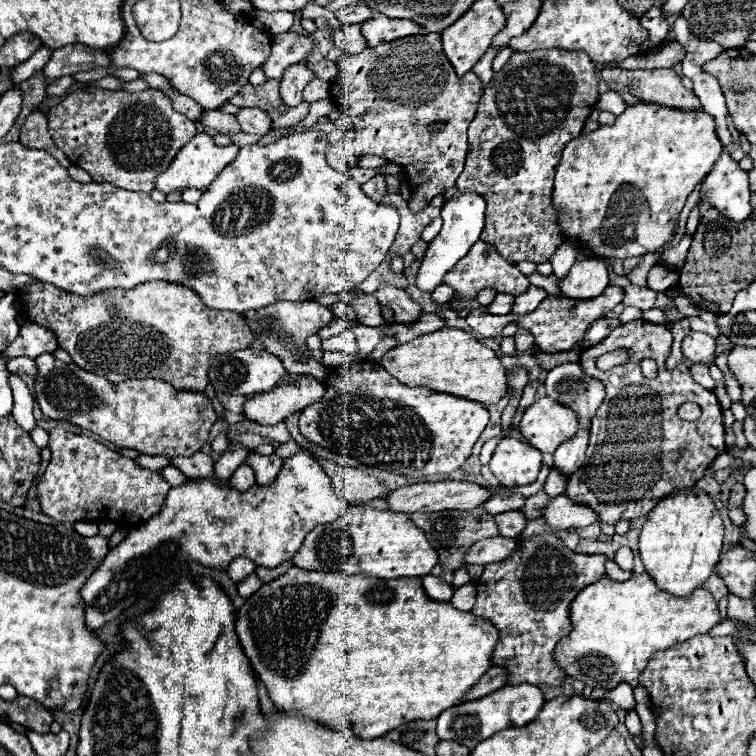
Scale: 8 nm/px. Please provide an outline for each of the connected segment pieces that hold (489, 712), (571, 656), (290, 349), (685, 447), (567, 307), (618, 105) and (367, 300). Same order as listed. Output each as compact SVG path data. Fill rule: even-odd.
M520 683L520 685L506 685L500 691L494 691L486 697L480 697L476 701L466 701L456 707L446 709L440 713L438 721L438 737L440 739L452 739L460 741L468 749L474 749L482 739L488 739L490 735L508 729L508 727L522 727L530 723L542 709L544 705L544 695L536 685L530 683Z
M648 573L632 575L624 583L602 577L578 593L570 611L572 633L558 643L556 663L568 677L608 691L620 683L636 687L640 673L656 651L708 633L722 621L718 603L706 587L696 589L688 597L674 597L658 589Z
M306 299L306 301L276 301L272 305L266 305L262 309L250 309L250 311L244 311L244 321L246 325L250 327L250 331L254 333L256 341L262 343L264 351L276 355L286 373L296 373L296 375L302 375L302 373L312 373L316 379L322 379L324 373L326 373L326 367L320 365L308 345L306 345L306 339L314 333L318 333L318 329L326 327L334 315L330 313L330 307L324 307L320 305L316 299Z
M636 319L630 323L624 323L616 327L604 341L598 345L588 347L580 355L580 367L588 377L598 379L606 387L606 395L602 405L598 407L596 415L592 417L590 425L590 451L594 451L594 457L588 459L588 463L566 481L566 495L594 511L600 513L600 521L614 525L618 519L638 519L646 517L652 507L668 493L684 487L694 487L696 481L704 475L704 471L710 467L710 463L726 449L724 445L724 425L722 425L722 407L716 399L716 395L704 387L700 387L688 371L686 363L678 363L672 369L666 369L666 357L670 355L670 343L672 333L668 325L654 325L644 319ZM616 349L626 349L630 353L628 361L610 369L600 371L596 369L596 359L604 353L612 353ZM652 357L658 363L658 375L654 379L646 379L640 369L640 361ZM686 401L694 401L700 405L702 415L696 421L682 421L678 417L678 407Z
M608 285L602 295L598 295L596 299L588 299L588 301L578 301L578 299L566 299L566 297L552 297L548 295L534 313L516 317L516 325L522 329L528 329L538 347L544 353L558 353L558 351L568 351L572 349L576 343L582 341L586 329L590 327L592 321L604 317L610 309L614 309L618 303L622 303L624 299L624 291L616 285Z
M606 91L600 95L600 101L596 105L600 111L610 111L612 115L620 115L624 109L626 109L626 103L624 99L620 97L620 93L614 93L614 91Z
M364 295L358 299L352 299L352 305L356 305L358 321L368 327L386 327L388 321L382 317L382 305L374 295Z

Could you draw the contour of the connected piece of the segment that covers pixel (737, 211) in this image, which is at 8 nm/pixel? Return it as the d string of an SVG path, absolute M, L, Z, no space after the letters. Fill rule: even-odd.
M724 149L724 153L718 157L712 171L704 179L702 195L706 203L716 207L732 221L744 221L752 213L748 173L738 167L728 149Z

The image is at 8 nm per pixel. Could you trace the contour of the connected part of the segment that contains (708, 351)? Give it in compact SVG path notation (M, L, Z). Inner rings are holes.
M688 333L682 341L682 353L690 363L712 365L716 359L716 339L708 333Z

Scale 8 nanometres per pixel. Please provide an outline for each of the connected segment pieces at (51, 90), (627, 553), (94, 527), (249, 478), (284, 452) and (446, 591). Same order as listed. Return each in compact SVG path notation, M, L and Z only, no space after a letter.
M66 75L66 77L60 77L60 79L56 79L54 83L50 83L50 87L46 89L46 93L48 93L50 97L58 97L58 95L64 95L72 85L74 85L74 79Z
M620 547L618 549L618 553L616 553L616 557L614 557L614 561L616 561L616 565L620 567L620 569L626 569L626 571L630 571L632 569L632 551L628 549L628 547Z
M78 521L74 527L76 527L76 531L78 531L80 535L84 535L84 537L98 535L98 523L94 523L94 521Z
M240 465L232 475L232 487L238 491L246 491L254 485L254 471L248 465Z
M288 441L288 443L280 445L280 447L276 447L276 455L282 457L282 459L288 459L288 457L296 455L298 451L302 451L302 447L296 441Z
M428 575L428 577L422 577L422 583L424 583L424 589L426 589L426 593L428 593L430 599L434 599L434 601L444 601L444 603L452 599L454 589L452 589L442 577Z

